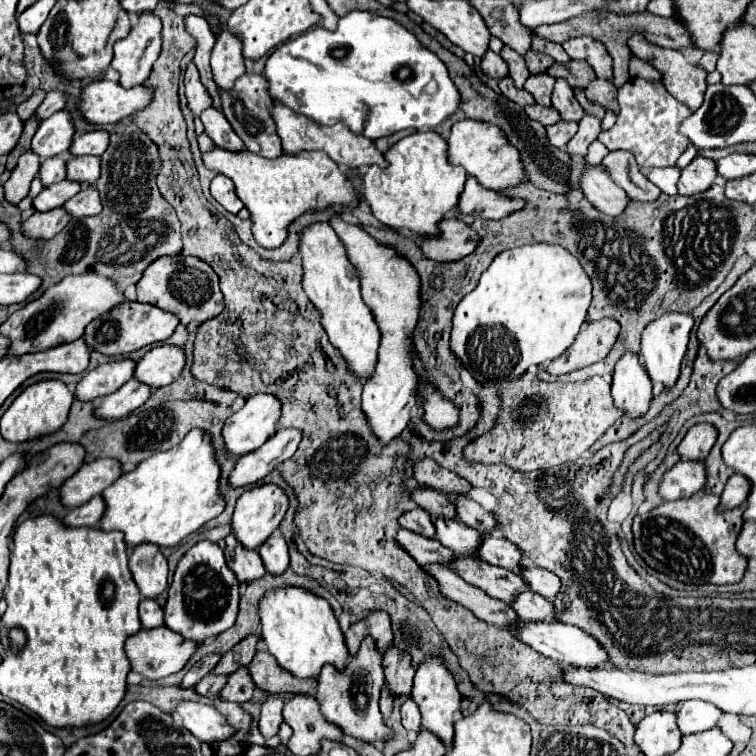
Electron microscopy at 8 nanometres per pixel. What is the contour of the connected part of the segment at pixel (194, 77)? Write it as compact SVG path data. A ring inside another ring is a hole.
M193 61L187 65L187 73L185 73L185 95L187 95L189 107L195 117L199 117L201 111L211 107L211 103L213 103L207 87L201 83L199 69L195 67Z

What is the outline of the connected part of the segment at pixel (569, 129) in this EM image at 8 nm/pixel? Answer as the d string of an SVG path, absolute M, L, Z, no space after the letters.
M559 119L555 125L551 125L547 129L551 145L555 145L559 149L565 149L569 139L577 133L577 127L579 127L579 123L565 123L565 119Z

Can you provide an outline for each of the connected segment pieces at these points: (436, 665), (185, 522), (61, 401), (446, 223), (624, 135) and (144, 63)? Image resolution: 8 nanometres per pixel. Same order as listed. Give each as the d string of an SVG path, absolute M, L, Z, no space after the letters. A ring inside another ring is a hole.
M431 655L429 659L425 659L425 663L421 663L421 667L417 667L415 685L413 685L411 697L419 705L421 725L425 729L433 731L447 747L451 747L451 743L453 743L453 723L455 723L453 715L459 709L461 693L457 691L457 681L455 681L453 673L445 667L443 659L437 659L435 655Z
M193 429L177 447L145 459L101 493L107 503L101 529L123 531L127 545L155 543L173 547L223 513L225 499L219 491L219 479L221 465L213 441L205 431Z
M59 379L37 381L29 387L25 387L21 391L21 395L15 397L11 407L3 413L1 433L9 441L27 441L27 439L35 439L35 437L53 433L65 423L71 401L73 401L73 393L67 389L67 385L63 381L59 381Z
M443 219L439 223L439 239L421 239L421 251L435 261L457 261L473 253L477 247L477 233L459 219Z
M633 77L629 79L617 95L619 101L619 117L617 123L599 135L599 141L609 149L625 149L631 151L637 159L639 167L673 167L677 157L689 145L689 139L679 135L677 125L691 115L691 111L679 103L663 85L663 81L647 81Z
M143 11L137 17L137 23L131 27L129 35L115 43L115 57L111 67L121 73L119 83L123 87L143 83L149 77L159 51L161 19L157 19L151 11Z

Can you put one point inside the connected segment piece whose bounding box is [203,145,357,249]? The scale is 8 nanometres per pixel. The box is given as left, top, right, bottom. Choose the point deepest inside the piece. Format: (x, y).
(277, 190)

